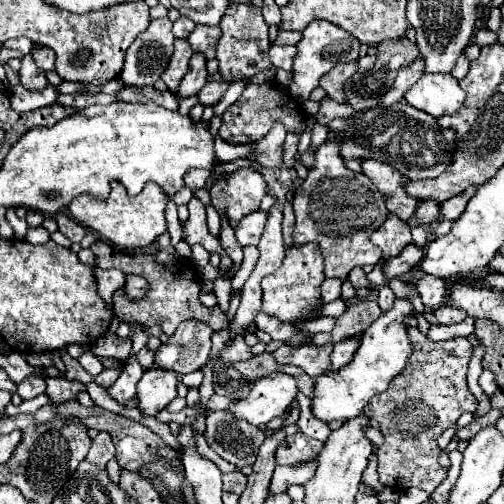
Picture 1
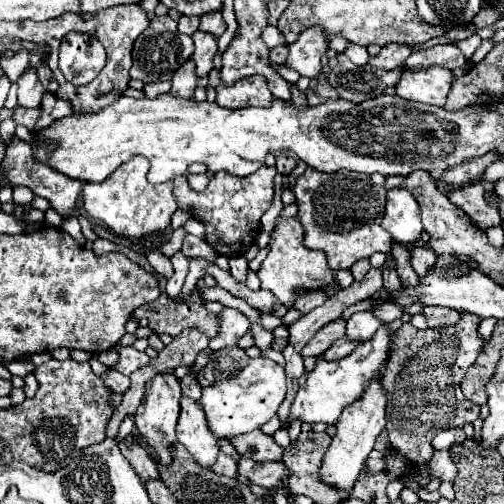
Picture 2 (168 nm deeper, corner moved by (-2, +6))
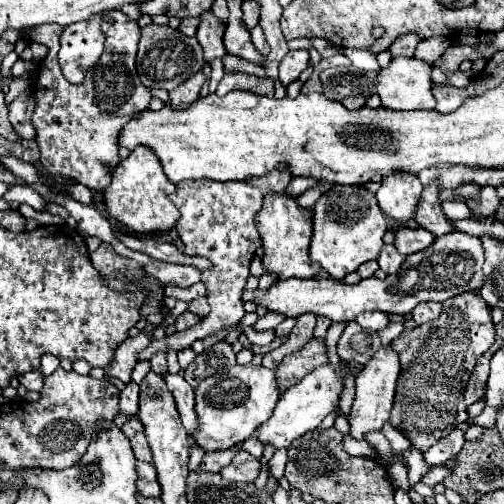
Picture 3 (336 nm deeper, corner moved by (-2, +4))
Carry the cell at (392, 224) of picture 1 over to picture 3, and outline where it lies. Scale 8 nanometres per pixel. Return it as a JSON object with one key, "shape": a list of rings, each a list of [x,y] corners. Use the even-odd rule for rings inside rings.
{"shape":[[[413,174],[385,176],[377,192],[377,202],[383,214],[389,214],[397,224],[413,220],[423,186]]]}

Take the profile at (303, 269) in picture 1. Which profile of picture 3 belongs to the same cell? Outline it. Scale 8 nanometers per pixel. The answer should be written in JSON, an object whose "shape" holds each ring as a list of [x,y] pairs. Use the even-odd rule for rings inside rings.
{"shape":[[[285,192],[281,194],[269,194],[265,198],[265,208],[257,216],[259,224],[259,234],[263,242],[263,268],[265,274],[275,274],[277,280],[287,280],[291,276],[297,278],[315,278],[321,268],[319,264],[313,264],[307,256],[309,250],[309,240],[311,240],[311,212],[303,210],[297,206],[297,202],[287,196]]]}

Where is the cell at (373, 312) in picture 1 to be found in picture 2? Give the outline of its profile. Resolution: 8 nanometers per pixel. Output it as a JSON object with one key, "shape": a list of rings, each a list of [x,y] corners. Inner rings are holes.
{"shape":[[[341,318],[335,320],[335,322],[331,322],[331,324],[327,324],[327,326],[323,326],[323,328],[311,338],[311,342],[301,350],[301,356],[303,356],[303,358],[307,358],[307,356],[319,358],[335,340],[339,340],[339,338],[345,334],[343,326],[345,326],[345,320],[341,320]]]}

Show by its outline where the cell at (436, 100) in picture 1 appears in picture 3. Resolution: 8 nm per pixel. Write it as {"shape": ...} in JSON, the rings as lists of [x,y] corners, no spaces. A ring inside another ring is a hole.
{"shape":[[[393,58],[393,62],[379,70],[377,94],[385,108],[391,110],[433,110],[437,100],[433,96],[431,64],[417,58]]]}

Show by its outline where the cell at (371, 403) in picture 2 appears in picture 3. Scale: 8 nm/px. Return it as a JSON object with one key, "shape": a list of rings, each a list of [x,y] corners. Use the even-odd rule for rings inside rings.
{"shape":[[[381,346],[373,358],[363,366],[363,370],[357,374],[355,378],[355,386],[357,386],[357,394],[351,406],[351,412],[347,416],[349,420],[349,436],[355,440],[365,440],[367,432],[375,432],[381,430],[383,424],[389,420],[389,412],[393,406],[393,396],[395,396],[395,384],[399,378],[399,356],[393,348],[389,346]]]}

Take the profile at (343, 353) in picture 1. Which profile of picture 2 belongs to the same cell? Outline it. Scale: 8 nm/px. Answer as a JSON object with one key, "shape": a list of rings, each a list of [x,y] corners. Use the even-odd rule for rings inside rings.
{"shape":[[[363,310],[347,320],[347,336],[351,340],[369,340],[379,326],[381,320],[371,310]]]}

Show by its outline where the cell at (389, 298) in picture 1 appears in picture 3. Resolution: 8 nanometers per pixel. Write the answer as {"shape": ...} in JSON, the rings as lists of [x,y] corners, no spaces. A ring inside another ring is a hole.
{"shape":[[[383,246],[383,252],[381,252],[381,256],[379,256],[379,268],[389,276],[389,274],[395,274],[395,272],[399,272],[399,266],[401,266],[401,262],[405,260],[405,256],[401,256],[399,252],[397,252],[397,248],[395,246]]]}

